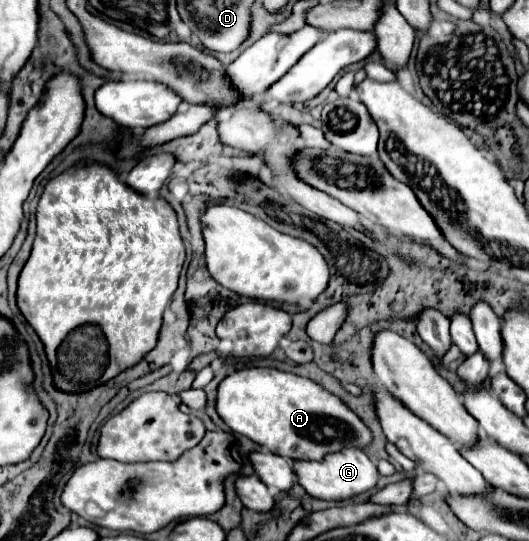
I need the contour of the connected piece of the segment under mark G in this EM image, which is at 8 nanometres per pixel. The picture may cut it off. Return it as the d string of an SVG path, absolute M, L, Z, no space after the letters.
M344 448L342 452L326 454L324 460L312 462L312 460L294 460L294 474L298 484L314 498L320 500L344 500L354 494L366 492L376 486L380 474L374 466L374 462L358 448Z

